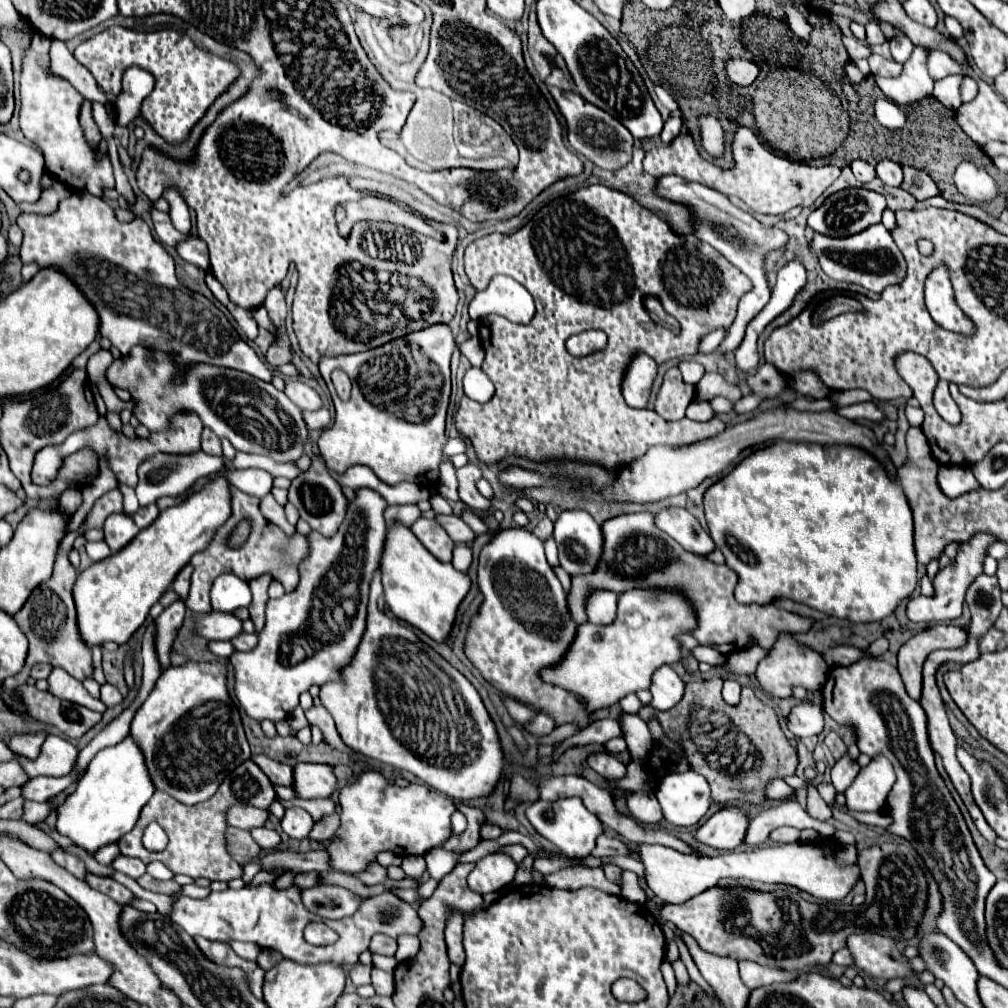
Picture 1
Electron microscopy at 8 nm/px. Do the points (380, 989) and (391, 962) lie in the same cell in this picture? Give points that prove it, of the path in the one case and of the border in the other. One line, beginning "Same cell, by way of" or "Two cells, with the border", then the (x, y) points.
Two cells, with the border (373, 966), (377, 967), (378, 969), (382, 969), (382, 971), (386, 971), (386, 973), (394, 974)

